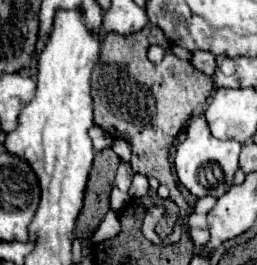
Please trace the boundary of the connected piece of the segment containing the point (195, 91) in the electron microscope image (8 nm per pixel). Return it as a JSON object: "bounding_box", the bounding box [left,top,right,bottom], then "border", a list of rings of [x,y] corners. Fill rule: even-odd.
{"bounding_box":[90,23,214,245],"border":[[[148,23],[142,31],[134,35],[108,33],[100,43],[100,57],[92,71],[90,81],[92,81],[92,101],[94,101],[94,123],[102,127],[110,137],[126,139],[132,147],[132,159],[130,159],[132,171],[146,177],[156,177],[162,185],[170,189],[170,199],[180,209],[180,219],[174,231],[166,239],[160,239],[154,231],[164,211],[148,211],[142,223],[142,233],[146,239],[150,239],[156,245],[170,245],[180,239],[180,229],[182,229],[180,225],[184,223],[184,215],[186,215],[186,199],[178,191],[176,181],[172,177],[168,151],[176,135],[184,129],[186,121],[194,113],[194,109],[206,103],[208,95],[214,89],[214,83],[212,77],[198,71],[190,61],[178,59],[170,51],[170,43],[164,39],[164,35],[158,33],[154,37],[154,31],[160,31],[160,27]],[[154,43],[164,49],[164,59],[160,63],[150,63],[146,57],[148,47]]]}

